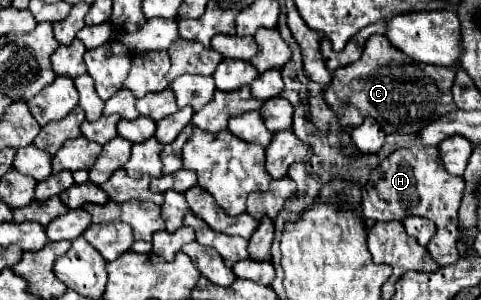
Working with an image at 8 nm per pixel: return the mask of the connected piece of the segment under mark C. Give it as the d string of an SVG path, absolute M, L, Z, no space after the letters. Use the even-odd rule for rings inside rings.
M375 34L365 44L365 50L357 62L333 72L331 84L329 84L329 88L325 88L325 102L329 104L329 108L333 110L333 114L339 118L339 122L343 126L355 128L363 122L363 118L371 116L381 124L385 134L415 134L415 132L423 130L429 122L435 122L437 118L455 110L453 94L451 94L455 74L457 74L457 68L453 70L453 68L445 68L445 66L413 62L411 58L401 54L401 50L395 50L393 46L389 46L387 38Z

